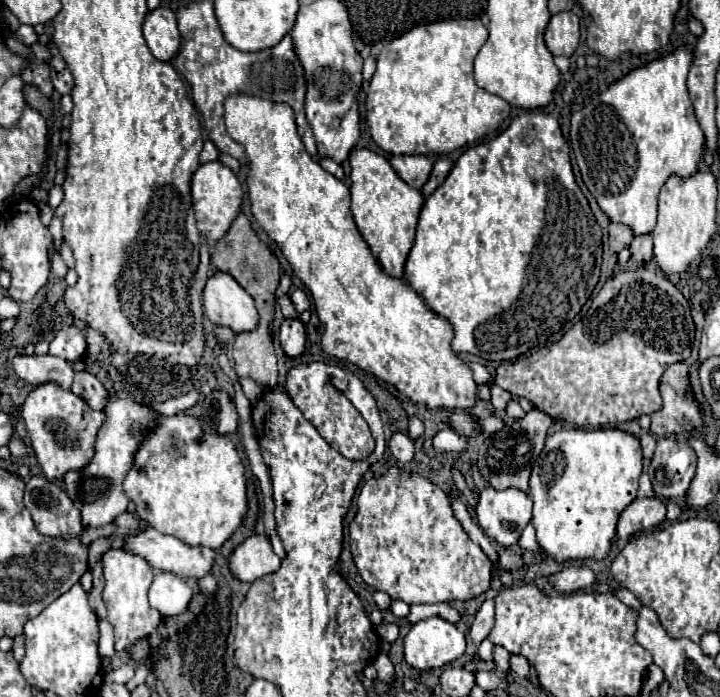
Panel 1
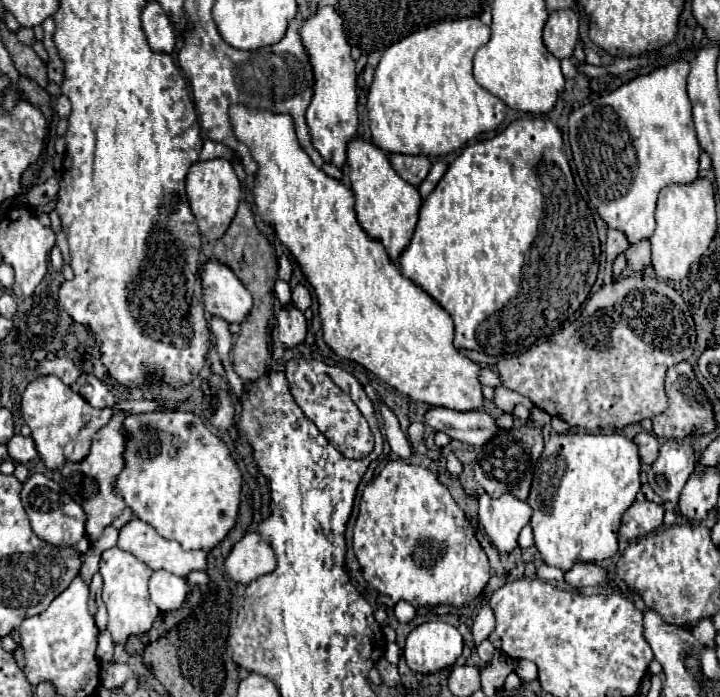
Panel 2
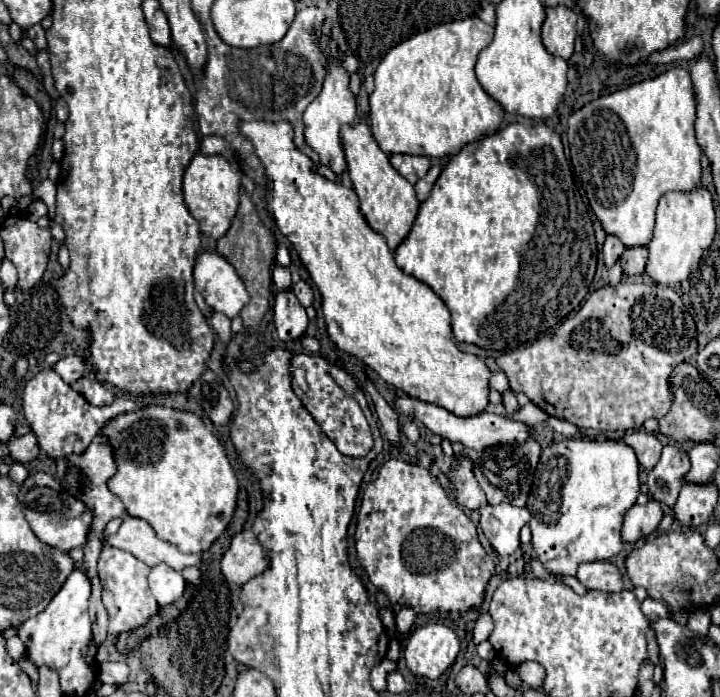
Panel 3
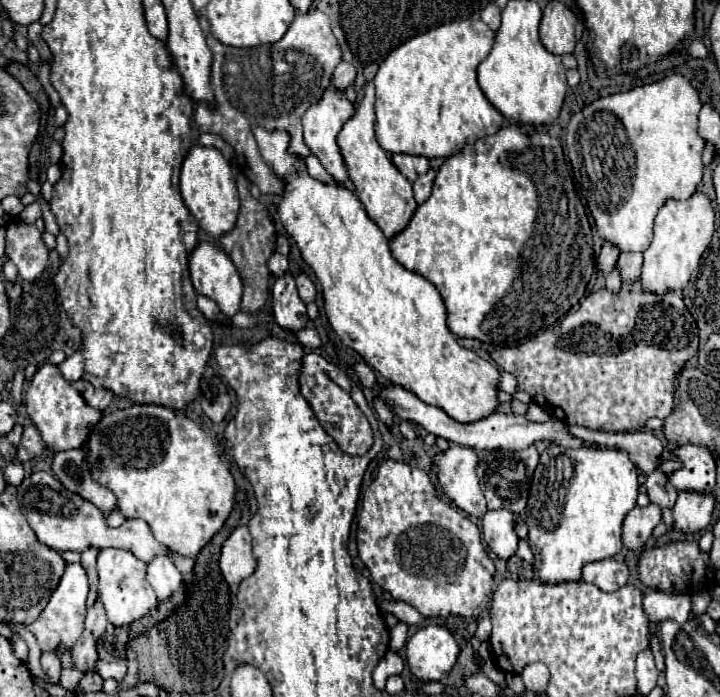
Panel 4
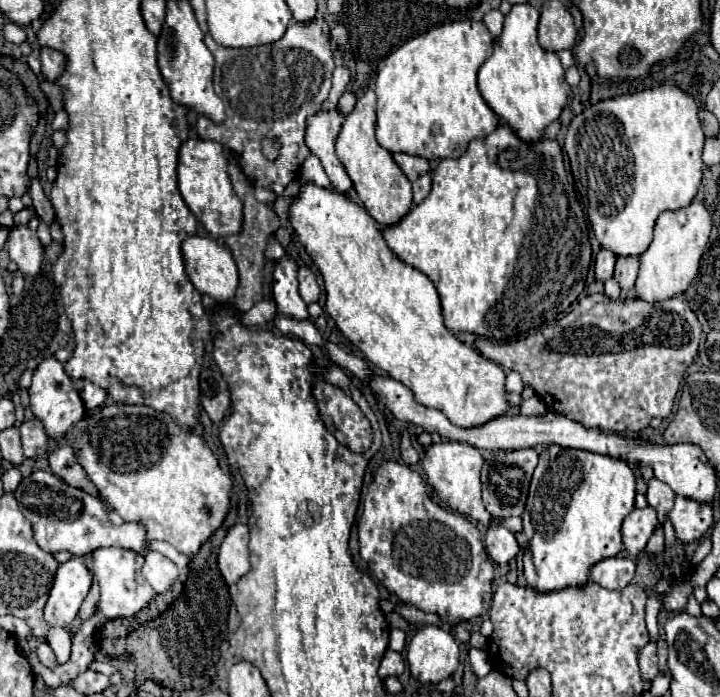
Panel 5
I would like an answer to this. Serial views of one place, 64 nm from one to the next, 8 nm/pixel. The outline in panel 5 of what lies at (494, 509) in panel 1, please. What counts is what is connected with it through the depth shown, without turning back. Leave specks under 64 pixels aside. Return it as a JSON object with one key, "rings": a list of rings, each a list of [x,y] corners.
{"rings":[[[492,518],[486,530],[486,552],[498,564],[508,564],[518,552],[516,536],[504,526],[504,518]]]}

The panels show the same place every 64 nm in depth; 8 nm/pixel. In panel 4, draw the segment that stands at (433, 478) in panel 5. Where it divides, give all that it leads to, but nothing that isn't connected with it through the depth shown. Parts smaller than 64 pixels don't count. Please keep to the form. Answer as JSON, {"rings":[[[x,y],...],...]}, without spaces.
{"rings":[[[450,446],[434,460],[438,482],[448,498],[464,512],[480,516],[486,510],[486,500],[476,478],[478,458],[472,448]]]}

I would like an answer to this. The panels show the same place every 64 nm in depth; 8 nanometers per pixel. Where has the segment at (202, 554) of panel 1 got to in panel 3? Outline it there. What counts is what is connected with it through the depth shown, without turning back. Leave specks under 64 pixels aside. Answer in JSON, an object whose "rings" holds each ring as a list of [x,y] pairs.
{"rings":[[[132,516],[124,518],[118,532],[108,540],[108,546],[134,554],[138,560],[142,560],[150,568],[164,562],[176,572],[182,572],[188,566],[200,564],[200,554],[180,552],[174,544],[160,540],[148,522]]]}

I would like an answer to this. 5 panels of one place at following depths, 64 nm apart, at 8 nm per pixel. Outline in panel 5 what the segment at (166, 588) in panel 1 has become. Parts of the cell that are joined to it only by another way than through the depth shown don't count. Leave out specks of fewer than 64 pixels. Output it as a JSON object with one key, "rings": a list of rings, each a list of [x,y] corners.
{"rings":[[[158,552],[146,554],[142,574],[150,582],[150,586],[154,588],[156,594],[164,594],[178,580],[178,568],[166,556],[162,556]]]}

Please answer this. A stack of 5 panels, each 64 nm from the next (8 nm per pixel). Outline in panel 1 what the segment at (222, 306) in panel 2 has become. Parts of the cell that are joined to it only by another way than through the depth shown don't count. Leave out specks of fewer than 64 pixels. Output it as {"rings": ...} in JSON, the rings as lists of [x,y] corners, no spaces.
{"rings":[[[216,272],[204,286],[204,310],[212,324],[224,324],[234,334],[258,328],[260,316],[252,296],[224,272]]]}

